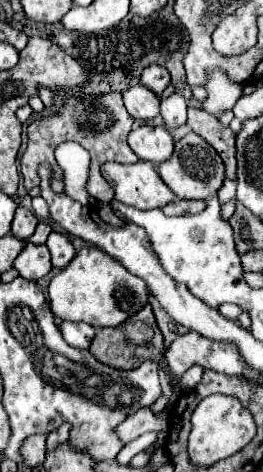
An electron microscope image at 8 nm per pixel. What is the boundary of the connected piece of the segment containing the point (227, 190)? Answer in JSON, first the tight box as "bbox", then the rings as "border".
{"bbox":[217,180,237,202],"border":[[[225,180],[225,184],[223,184],[223,186],[221,186],[221,190],[217,192],[219,202],[233,200],[233,198],[235,198],[235,188],[237,188],[237,182],[235,182],[235,180]]]}

